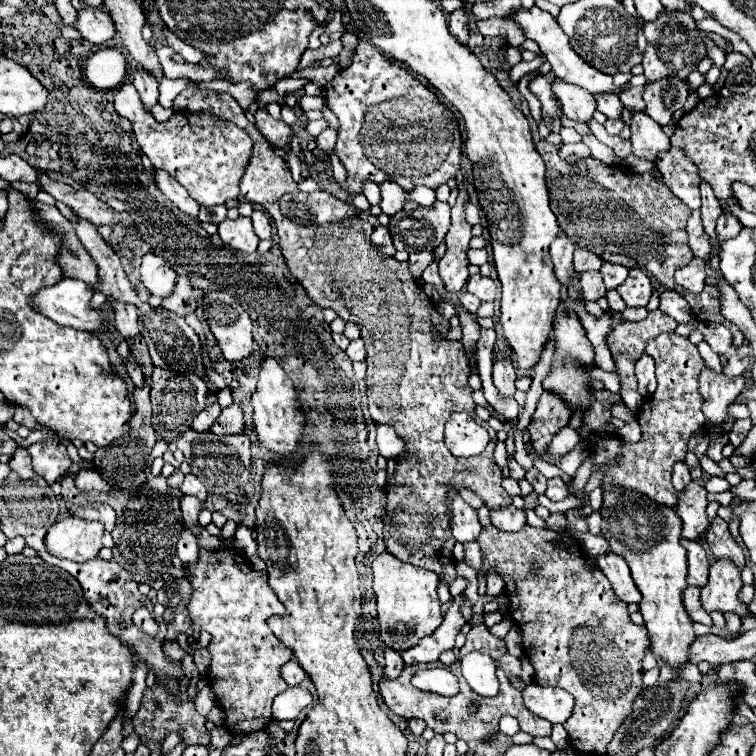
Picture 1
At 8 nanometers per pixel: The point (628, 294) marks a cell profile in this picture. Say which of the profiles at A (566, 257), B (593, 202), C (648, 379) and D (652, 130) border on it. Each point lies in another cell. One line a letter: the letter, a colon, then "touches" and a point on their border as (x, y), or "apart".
A: apart
B: touches (647, 272)
C: apart
D: apart

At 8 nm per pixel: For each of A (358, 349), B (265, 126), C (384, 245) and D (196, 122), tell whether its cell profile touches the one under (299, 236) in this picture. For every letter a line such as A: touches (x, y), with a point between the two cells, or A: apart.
A: touches (364, 347)
B: touches (264, 136)
C: touches (376, 245)
D: touches (237, 126)

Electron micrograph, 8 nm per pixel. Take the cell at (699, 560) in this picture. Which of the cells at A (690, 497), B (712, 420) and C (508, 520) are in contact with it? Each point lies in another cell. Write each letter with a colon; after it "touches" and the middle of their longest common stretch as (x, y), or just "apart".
A: touches (690, 539)
B: apart
C: apart

